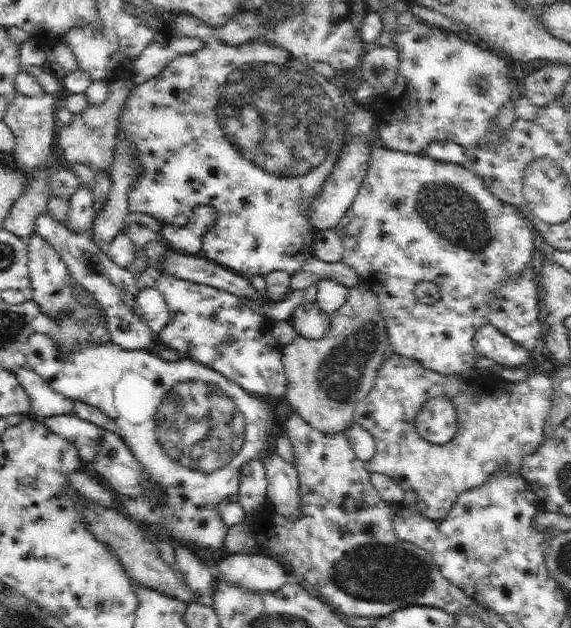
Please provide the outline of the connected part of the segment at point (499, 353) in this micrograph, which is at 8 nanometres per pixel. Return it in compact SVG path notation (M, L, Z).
M490 323L478 328L473 342L478 355L492 358L498 363L498 368L520 366L531 360L531 352L520 344L514 343L514 340Z

